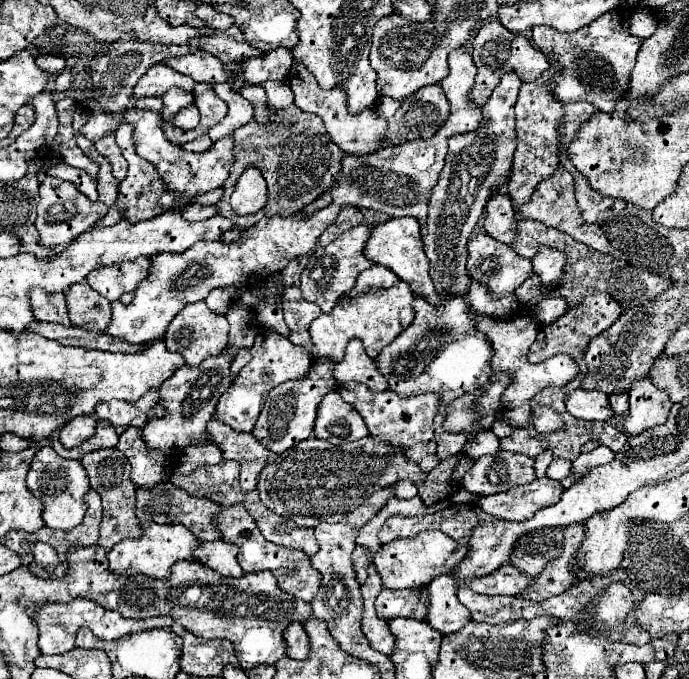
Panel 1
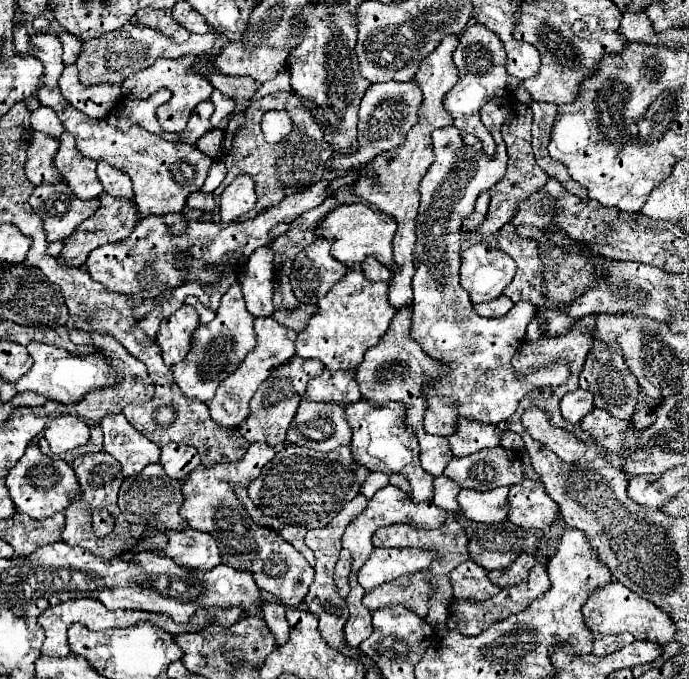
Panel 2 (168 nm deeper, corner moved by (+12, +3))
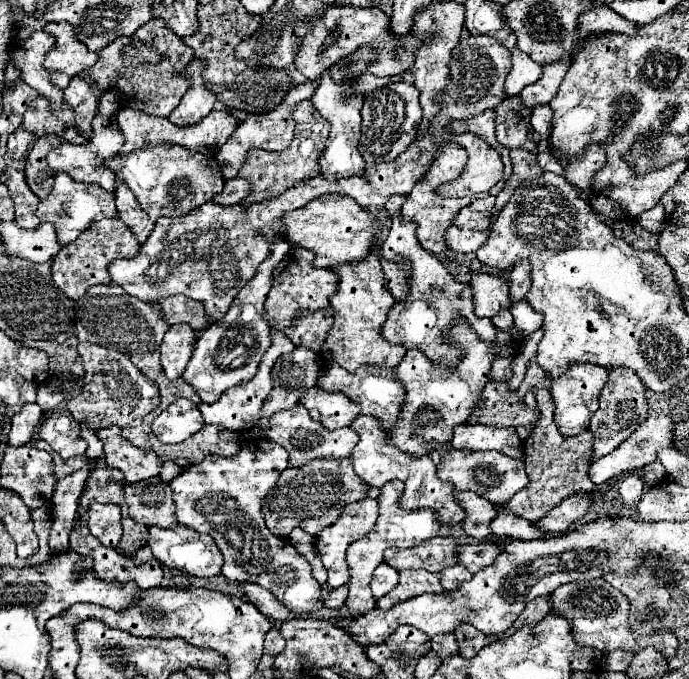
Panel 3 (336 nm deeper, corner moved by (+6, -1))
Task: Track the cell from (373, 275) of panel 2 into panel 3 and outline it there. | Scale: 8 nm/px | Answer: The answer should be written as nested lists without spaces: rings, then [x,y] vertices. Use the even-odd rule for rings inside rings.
[[[380,256],[380,264],[382,264],[382,272],[384,272],[384,286],[386,290],[396,298],[396,300],[404,300],[408,296],[408,280],[406,280],[406,266],[402,266],[400,262],[390,262],[384,256]]]

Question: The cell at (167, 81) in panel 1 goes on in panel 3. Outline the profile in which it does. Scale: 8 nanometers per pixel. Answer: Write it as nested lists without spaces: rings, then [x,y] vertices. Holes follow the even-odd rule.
[[[194,58],[192,62],[188,62],[188,66],[182,70],[180,76],[184,80],[190,80],[190,88],[186,90],[180,104],[169,116],[172,124],[192,126],[192,124],[198,124],[204,116],[208,116],[212,112],[218,98],[206,86],[202,72],[204,72],[204,62],[200,58]]]

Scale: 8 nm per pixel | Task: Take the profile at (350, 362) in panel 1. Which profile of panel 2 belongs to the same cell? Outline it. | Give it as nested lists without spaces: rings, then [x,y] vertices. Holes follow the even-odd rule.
[[[324,370],[318,378],[308,382],[304,398],[310,402],[332,402],[338,406],[348,406],[360,400],[358,384],[354,382],[354,370]]]

